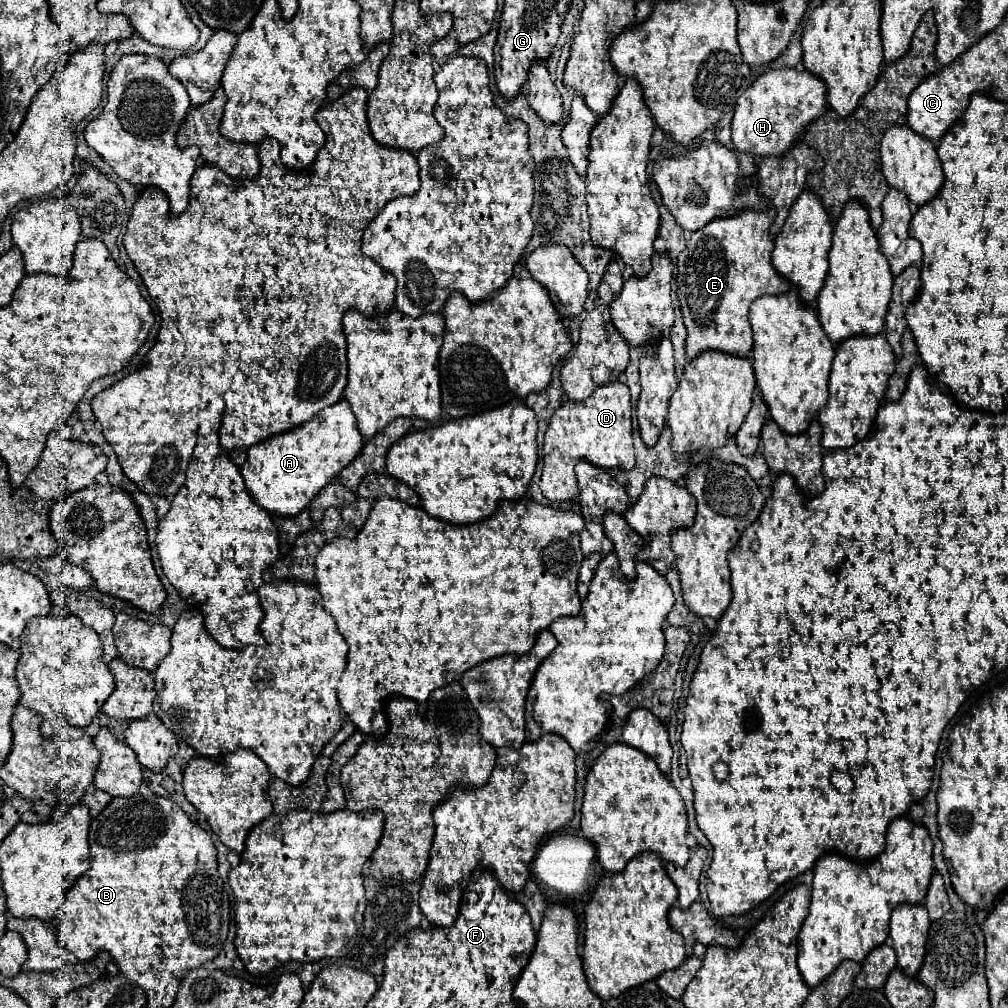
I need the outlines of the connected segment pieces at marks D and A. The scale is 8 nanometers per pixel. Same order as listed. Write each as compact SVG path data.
M615 381L603 385L591 393L581 403L565 401L553 413L543 445L543 473L541 473L541 491L549 501L575 501L577 479L575 465L579 461L589 461L591 465L603 469L633 469L633 437L631 437L631 401L629 387Z
M341 399L305 425L253 445L247 451L241 475L251 497L265 511L281 517L295 517L361 453L363 443L365 441L357 429L355 415L345 399Z

